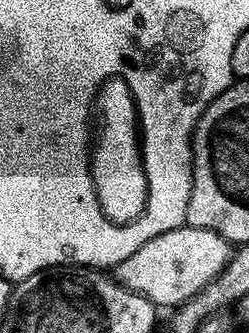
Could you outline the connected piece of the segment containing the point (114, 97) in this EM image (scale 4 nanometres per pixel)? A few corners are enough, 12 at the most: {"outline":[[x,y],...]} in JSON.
{"outline":[[120,77],[99,90],[91,171],[109,222],[146,207],[137,107]]}

